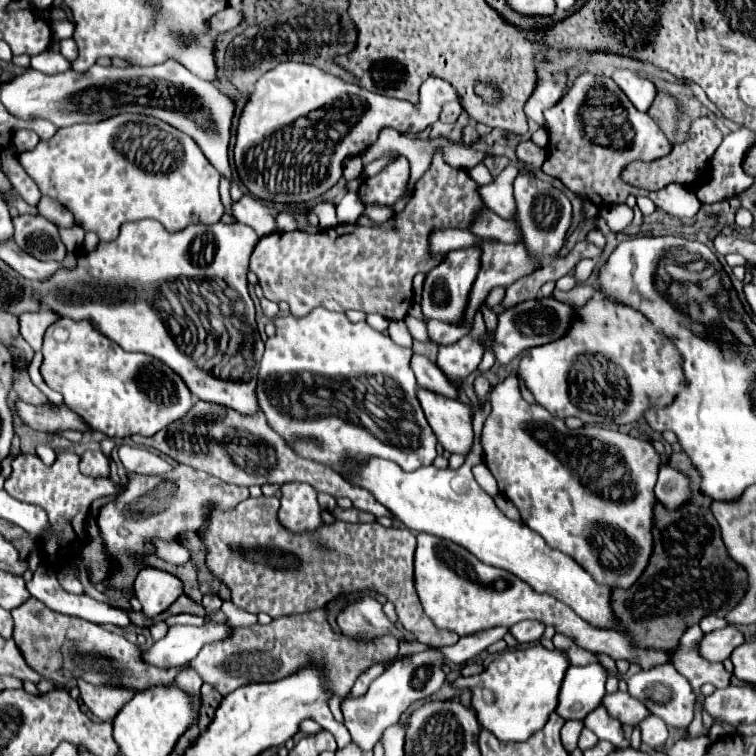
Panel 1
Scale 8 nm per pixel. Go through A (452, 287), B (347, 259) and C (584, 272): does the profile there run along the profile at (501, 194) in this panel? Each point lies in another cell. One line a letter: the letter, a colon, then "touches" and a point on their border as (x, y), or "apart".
A: apart
B: touches (479, 196)
C: apart

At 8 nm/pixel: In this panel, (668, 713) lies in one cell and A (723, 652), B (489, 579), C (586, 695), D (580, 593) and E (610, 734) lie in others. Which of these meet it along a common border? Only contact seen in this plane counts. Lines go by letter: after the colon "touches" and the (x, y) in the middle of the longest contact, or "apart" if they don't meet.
A: apart
B: touches (655, 666)
C: apart
D: apart
E: apart

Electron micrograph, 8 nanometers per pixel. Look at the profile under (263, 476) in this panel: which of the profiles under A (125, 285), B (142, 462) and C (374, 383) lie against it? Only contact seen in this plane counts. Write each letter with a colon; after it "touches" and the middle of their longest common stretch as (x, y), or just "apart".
A: touches (228, 406)
B: touches (150, 449)
C: touches (295, 452)

